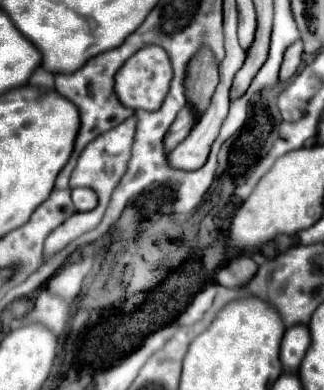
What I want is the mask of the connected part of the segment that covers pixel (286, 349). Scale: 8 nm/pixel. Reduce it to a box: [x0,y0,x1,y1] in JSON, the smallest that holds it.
[281,327,307,373]

